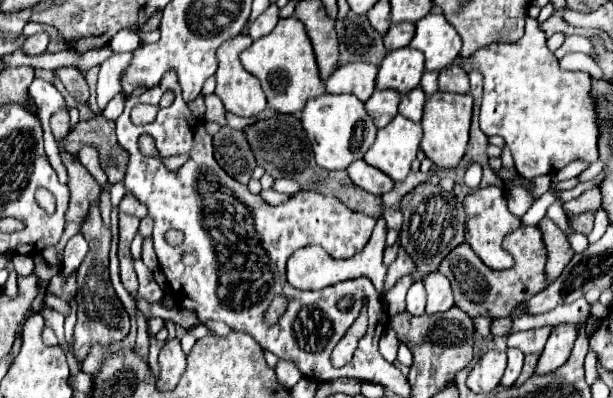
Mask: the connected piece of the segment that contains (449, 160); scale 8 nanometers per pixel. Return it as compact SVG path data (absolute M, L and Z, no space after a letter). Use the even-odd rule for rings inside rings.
M434 92L426 98L424 116L422 116L422 130L424 136L420 140L420 148L424 154L438 166L438 168L454 168L462 160L466 146L468 146L468 130L472 118L472 96L470 94L448 94L448 92Z

